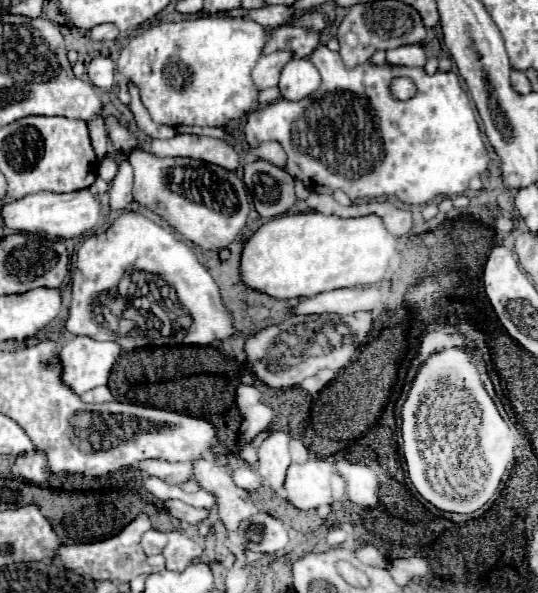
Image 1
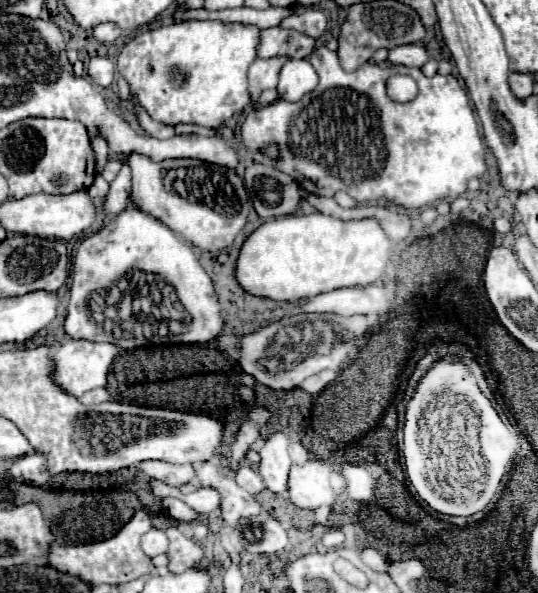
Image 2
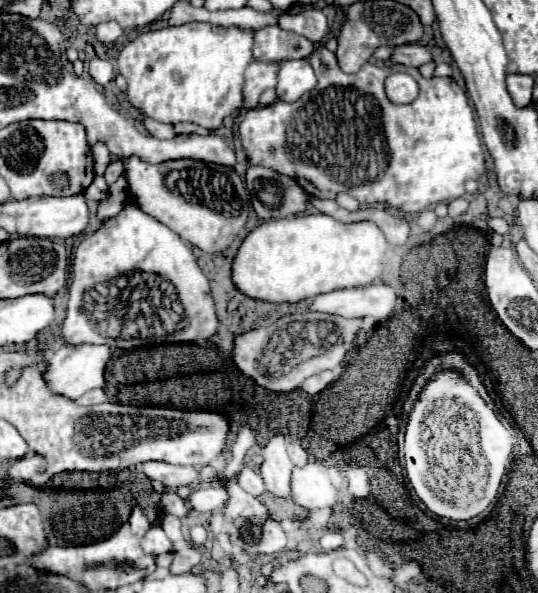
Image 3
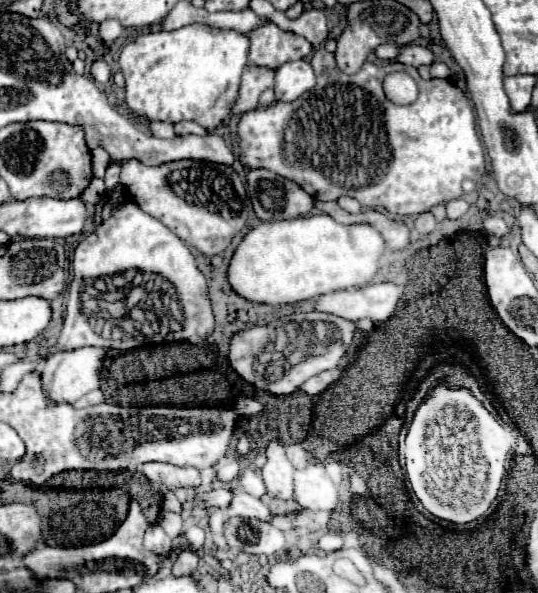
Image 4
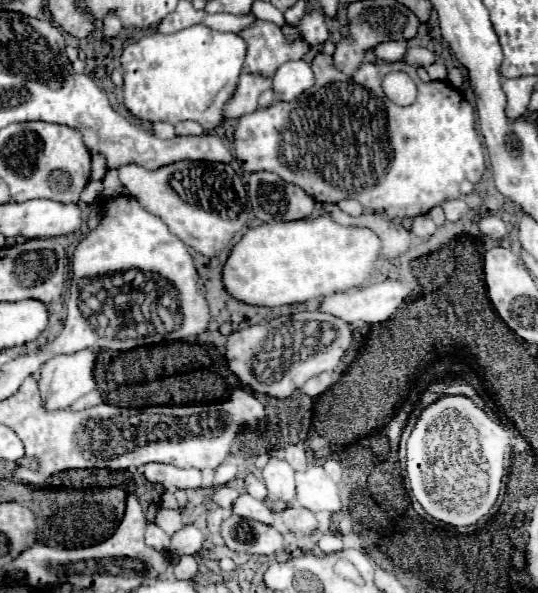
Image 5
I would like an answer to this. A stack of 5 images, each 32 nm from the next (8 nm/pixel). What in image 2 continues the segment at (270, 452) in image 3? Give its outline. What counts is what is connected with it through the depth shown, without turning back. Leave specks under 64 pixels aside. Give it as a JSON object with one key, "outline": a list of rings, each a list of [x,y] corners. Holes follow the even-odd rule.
{"outline":[[[272,434],[260,450],[258,472],[264,478],[266,488],[270,488],[274,494],[286,492],[286,480],[292,462],[284,452],[288,452],[288,438],[284,434]]]}

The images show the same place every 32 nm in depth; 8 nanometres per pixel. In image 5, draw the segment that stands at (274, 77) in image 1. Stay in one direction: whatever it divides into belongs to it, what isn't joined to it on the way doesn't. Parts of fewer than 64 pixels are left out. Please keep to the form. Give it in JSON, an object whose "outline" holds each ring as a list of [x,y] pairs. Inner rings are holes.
{"outline":[[[242,72],[236,96],[224,106],[224,118],[240,118],[258,108],[258,96],[272,86],[270,76]]]}

